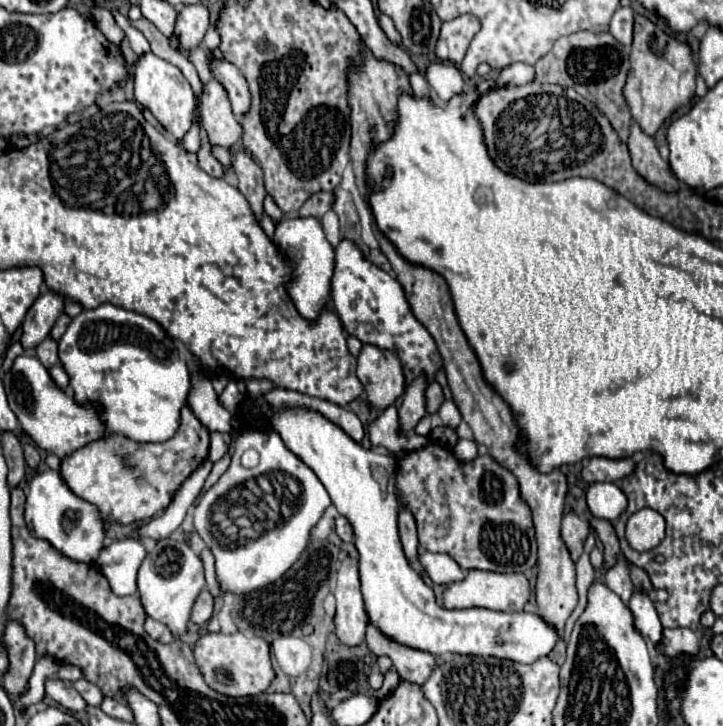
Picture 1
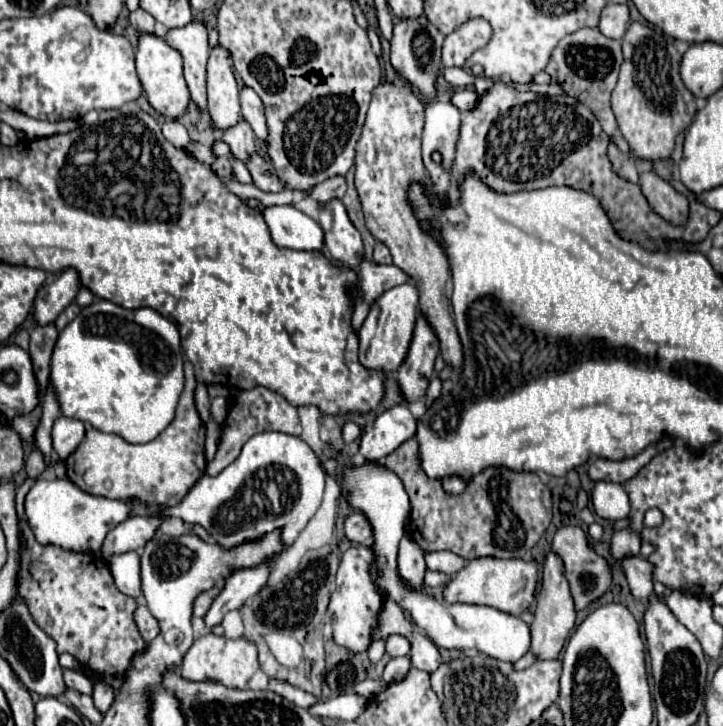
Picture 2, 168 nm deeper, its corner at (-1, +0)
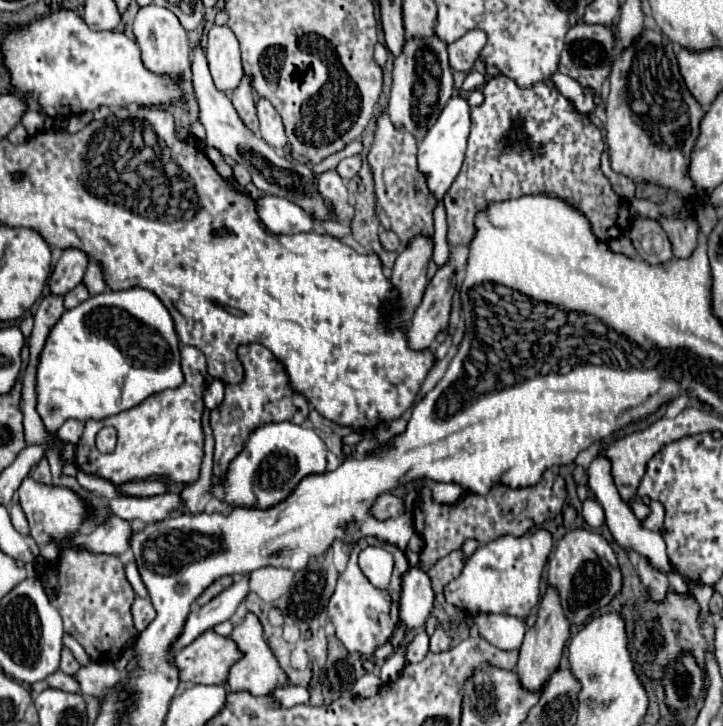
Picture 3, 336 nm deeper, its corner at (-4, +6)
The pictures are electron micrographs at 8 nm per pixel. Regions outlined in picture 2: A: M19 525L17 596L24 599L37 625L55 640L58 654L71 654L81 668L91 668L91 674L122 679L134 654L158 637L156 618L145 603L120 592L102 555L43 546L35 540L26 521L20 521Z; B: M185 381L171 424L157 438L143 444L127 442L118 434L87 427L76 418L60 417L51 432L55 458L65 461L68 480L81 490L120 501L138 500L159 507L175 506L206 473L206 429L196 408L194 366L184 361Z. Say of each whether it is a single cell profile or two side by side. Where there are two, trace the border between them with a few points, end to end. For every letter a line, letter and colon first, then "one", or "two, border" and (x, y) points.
A: two, border (139, 602), (132, 616), (138, 633), (145, 643)
B: two, border (87, 427), (82, 439), (65, 461)

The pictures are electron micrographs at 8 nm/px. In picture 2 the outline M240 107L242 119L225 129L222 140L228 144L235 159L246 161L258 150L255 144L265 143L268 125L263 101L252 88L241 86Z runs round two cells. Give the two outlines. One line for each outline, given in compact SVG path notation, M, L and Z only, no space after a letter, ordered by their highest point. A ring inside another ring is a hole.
M241 86L240 107L242 120L246 120L255 133L257 142L265 143L268 136L268 125L264 114L264 104L255 90Z
M240 119L230 129L225 129L222 140L228 144L234 158L238 160L246 161L246 158L258 150L255 146L258 145L255 133L246 120Z

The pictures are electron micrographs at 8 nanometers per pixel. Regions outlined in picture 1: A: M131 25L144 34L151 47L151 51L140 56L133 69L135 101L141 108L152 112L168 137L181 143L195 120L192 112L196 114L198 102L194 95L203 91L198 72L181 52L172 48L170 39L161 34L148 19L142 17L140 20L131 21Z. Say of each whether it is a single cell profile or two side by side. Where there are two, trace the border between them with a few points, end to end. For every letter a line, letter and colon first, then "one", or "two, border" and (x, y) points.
A: two, border (151, 50), (155, 55), (175, 65), (195, 92)

